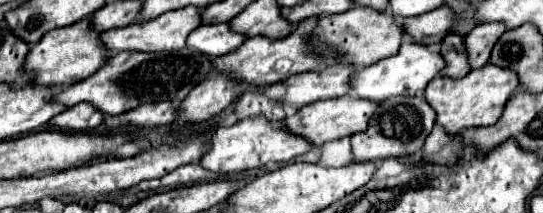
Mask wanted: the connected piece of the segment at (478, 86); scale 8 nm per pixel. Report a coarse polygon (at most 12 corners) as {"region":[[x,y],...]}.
{"region":[[488,63],[434,77],[426,101],[448,133],[494,125],[518,73]]}

